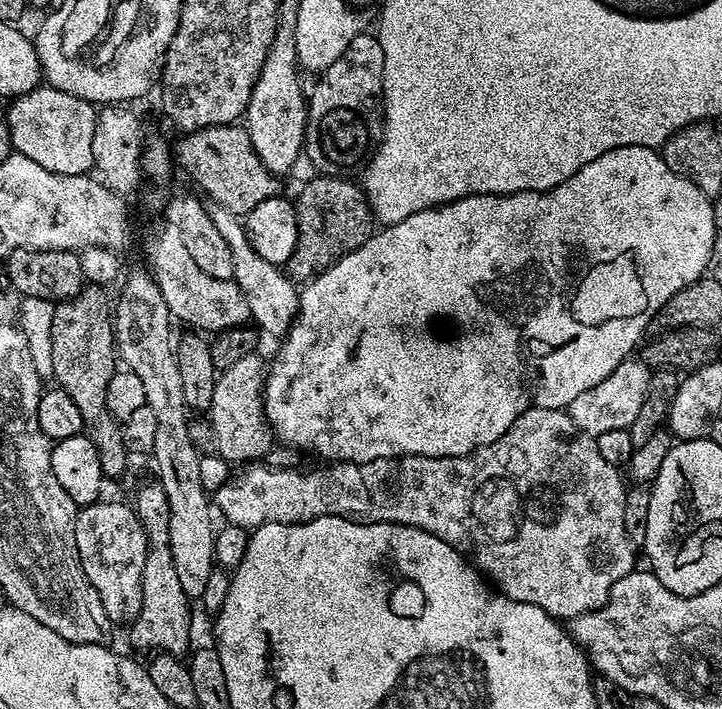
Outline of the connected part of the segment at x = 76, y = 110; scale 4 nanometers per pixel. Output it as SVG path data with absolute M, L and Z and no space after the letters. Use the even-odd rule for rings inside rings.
M37 86L15 97L6 113L12 147L26 158L34 158L38 166L54 174L83 176L94 168L94 126L97 109L89 102L64 90Z

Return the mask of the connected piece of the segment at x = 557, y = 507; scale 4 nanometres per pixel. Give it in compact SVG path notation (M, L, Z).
M531 408L523 412L518 419L494 442L476 449L470 456L443 456L442 458L426 458L425 456L395 456L394 458L378 458L374 462L365 464L342 464L328 462L324 468L312 468L309 472L299 472L296 468L271 468L267 462L252 462L241 467L236 477L225 479L214 492L214 504L220 507L220 512L227 523L234 526L242 526L249 530L261 528L263 524L278 522L279 524L301 524L314 518L323 516L337 516L347 520L356 520L359 524L401 524L402 526L414 526L418 530L426 530L434 534L434 538L442 538L454 550L458 550L461 556L483 574L503 596L508 596L514 602L526 602L530 606L538 606L546 610L546 614L556 617L561 622L571 622L575 616L581 616L601 608L610 598L610 590L618 578L626 578L634 570L632 564L636 556L632 553L634 541L628 535L625 523L622 522L622 513L626 511L626 480L621 469L610 466L603 461L602 454L598 454L598 446L595 439L587 436L568 417L567 411L558 408Z

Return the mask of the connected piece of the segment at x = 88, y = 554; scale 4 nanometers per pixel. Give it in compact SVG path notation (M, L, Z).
M107 498L83 505L76 513L74 542L86 578L102 598L102 610L106 610L113 625L131 625L138 618L138 610L142 610L142 565L148 549L135 507Z

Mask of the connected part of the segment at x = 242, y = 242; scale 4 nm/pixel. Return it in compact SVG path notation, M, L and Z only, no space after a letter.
M217 206L211 209L210 215L218 234L222 234L226 246L229 247L233 262L232 279L242 290L243 297L246 298L251 321L263 335L266 333L276 336L275 338L286 336L300 307L297 285L277 265L266 262L266 258L259 257L258 253L252 249L248 236L244 233L241 217Z

